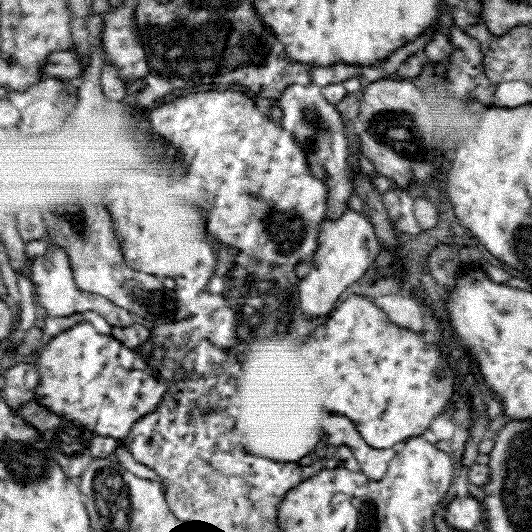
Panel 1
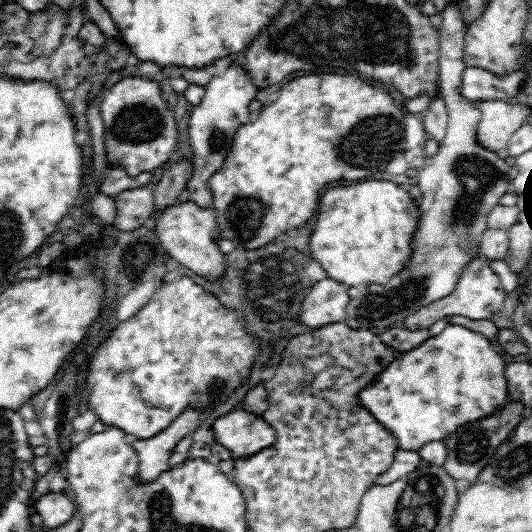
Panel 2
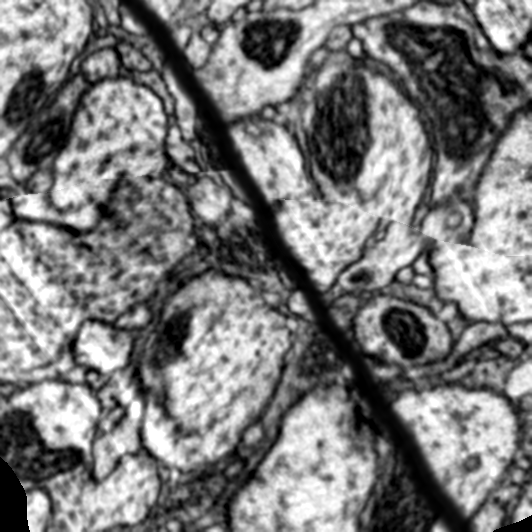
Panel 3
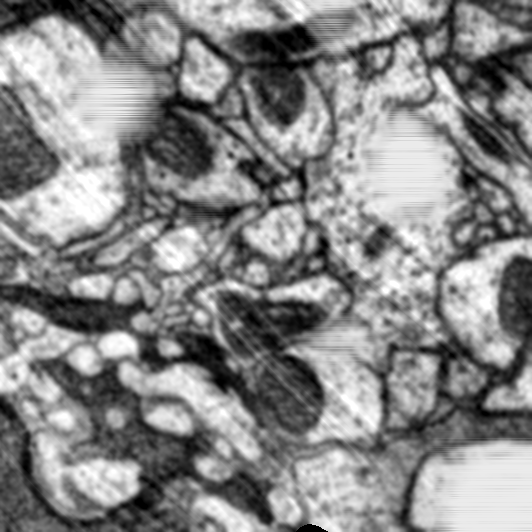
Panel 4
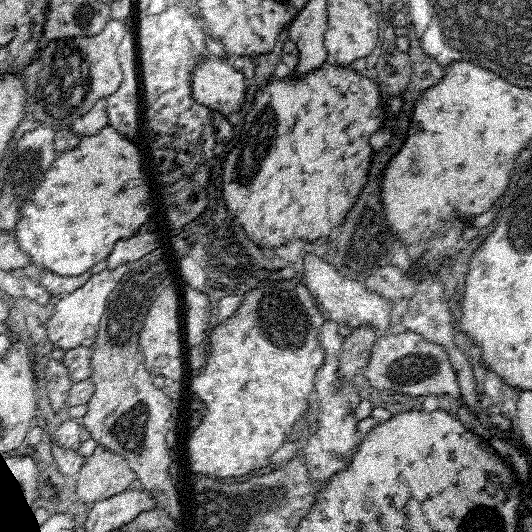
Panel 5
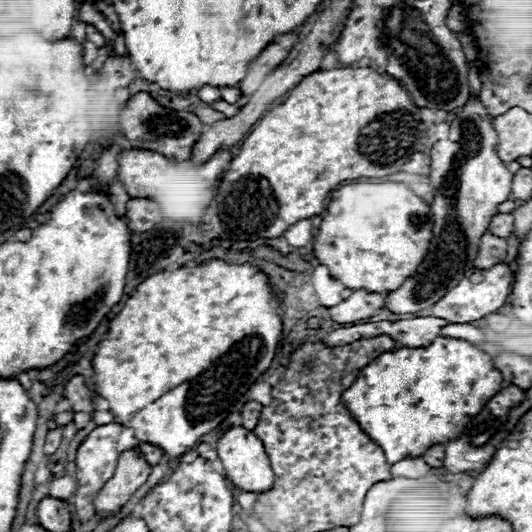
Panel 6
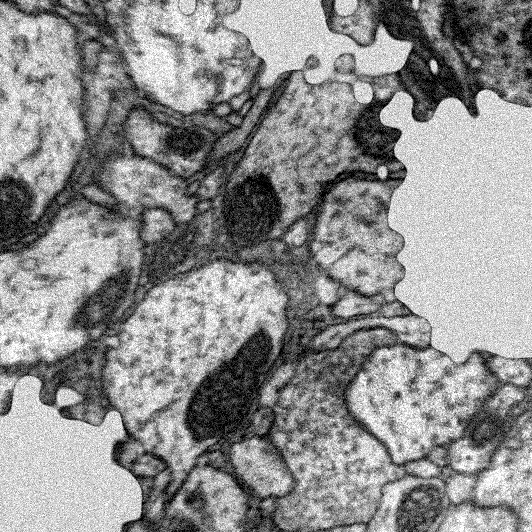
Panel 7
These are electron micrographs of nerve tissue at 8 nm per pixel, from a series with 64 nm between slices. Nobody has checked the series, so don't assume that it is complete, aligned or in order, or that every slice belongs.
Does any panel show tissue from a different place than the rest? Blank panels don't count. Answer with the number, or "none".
4

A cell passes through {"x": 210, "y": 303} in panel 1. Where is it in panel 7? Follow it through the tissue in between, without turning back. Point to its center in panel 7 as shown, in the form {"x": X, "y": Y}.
{"x": 352, "y": 305}

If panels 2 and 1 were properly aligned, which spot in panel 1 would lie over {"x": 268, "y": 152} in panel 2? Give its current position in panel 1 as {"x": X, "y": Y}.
{"x": 260, "y": 163}

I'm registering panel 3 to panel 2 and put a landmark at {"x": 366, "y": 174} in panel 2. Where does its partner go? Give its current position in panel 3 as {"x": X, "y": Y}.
{"x": 312, "y": 166}

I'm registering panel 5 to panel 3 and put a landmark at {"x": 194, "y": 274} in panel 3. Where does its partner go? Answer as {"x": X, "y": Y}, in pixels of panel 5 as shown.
{"x": 226, "y": 190}

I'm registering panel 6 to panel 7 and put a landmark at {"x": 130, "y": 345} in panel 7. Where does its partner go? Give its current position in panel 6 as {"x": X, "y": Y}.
{"x": 121, "y": 339}

